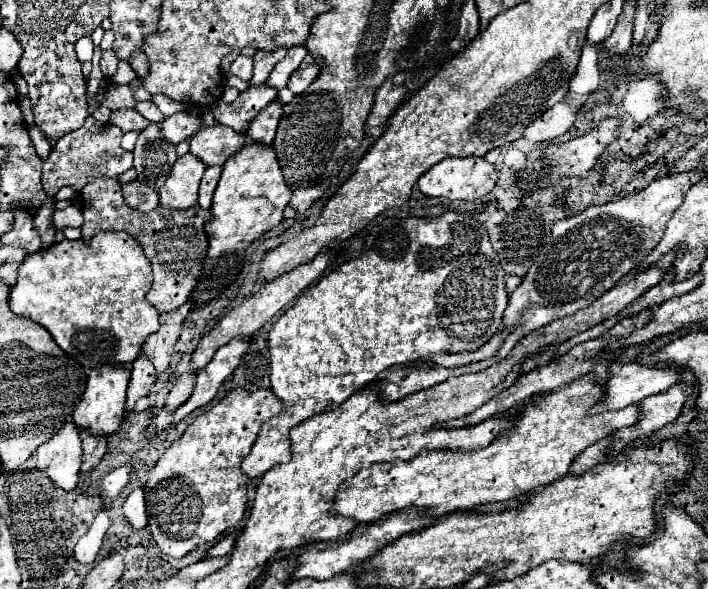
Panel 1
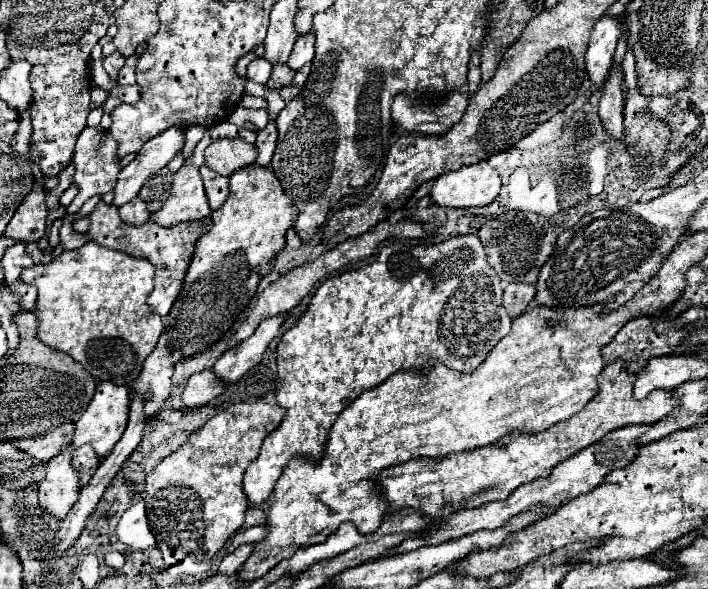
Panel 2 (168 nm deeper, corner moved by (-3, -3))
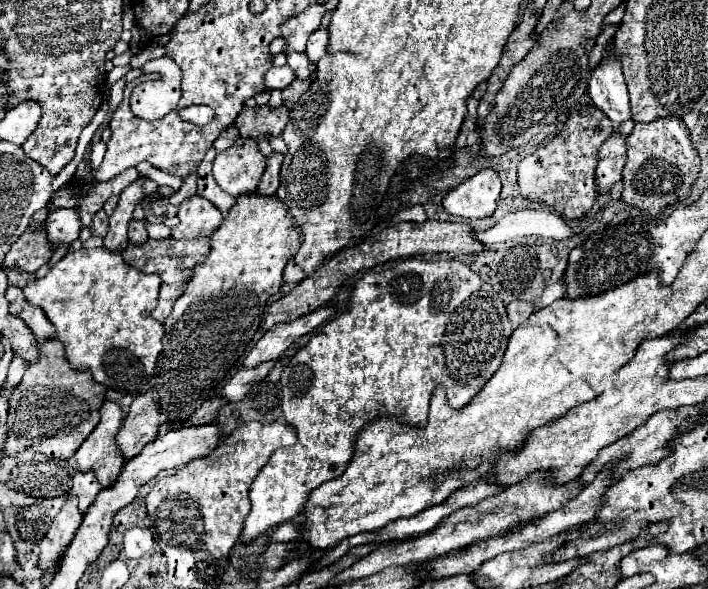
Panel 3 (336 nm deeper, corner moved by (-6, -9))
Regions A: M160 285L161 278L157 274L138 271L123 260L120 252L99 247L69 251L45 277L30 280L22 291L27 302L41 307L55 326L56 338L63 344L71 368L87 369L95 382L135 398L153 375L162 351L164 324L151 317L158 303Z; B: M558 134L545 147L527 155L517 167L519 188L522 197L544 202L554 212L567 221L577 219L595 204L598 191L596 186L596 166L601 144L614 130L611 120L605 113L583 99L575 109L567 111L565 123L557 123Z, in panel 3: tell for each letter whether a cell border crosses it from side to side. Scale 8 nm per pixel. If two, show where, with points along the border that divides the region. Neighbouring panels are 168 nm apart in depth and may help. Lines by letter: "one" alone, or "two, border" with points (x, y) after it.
A: one
B: one

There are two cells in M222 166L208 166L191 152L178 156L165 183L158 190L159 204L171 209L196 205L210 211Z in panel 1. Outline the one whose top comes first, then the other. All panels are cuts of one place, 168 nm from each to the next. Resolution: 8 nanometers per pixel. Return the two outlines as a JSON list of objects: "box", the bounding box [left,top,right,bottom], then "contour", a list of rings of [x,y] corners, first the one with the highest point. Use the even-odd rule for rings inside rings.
[{"box":[158,152,205,209],"contour":[[[191,152],[178,156],[158,190],[160,206],[189,209],[198,205],[198,190],[205,169],[205,163]]]},{"box":[198,166,222,211],"contour":[[[208,166],[198,190],[198,205],[210,211],[215,188],[222,174],[222,166]]]}]

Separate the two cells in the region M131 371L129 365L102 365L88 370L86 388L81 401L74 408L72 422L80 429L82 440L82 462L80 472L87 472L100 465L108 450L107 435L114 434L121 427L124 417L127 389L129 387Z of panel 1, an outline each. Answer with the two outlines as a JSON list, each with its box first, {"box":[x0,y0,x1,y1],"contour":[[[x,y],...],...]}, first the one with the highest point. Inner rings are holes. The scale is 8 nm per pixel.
[{"box":[72,364,130,436],"contour":[[[107,364],[88,370],[86,388],[81,401],[74,408],[72,422],[79,429],[89,428],[89,431],[95,435],[107,436],[117,432],[127,415],[125,404],[130,376],[129,365],[115,366],[114,364]]]},{"box":[79,428,108,472],"contour":[[[89,428],[80,429],[79,434],[82,440],[80,472],[87,472],[100,465],[108,450],[108,441],[106,436],[95,435],[89,431]]]}]

